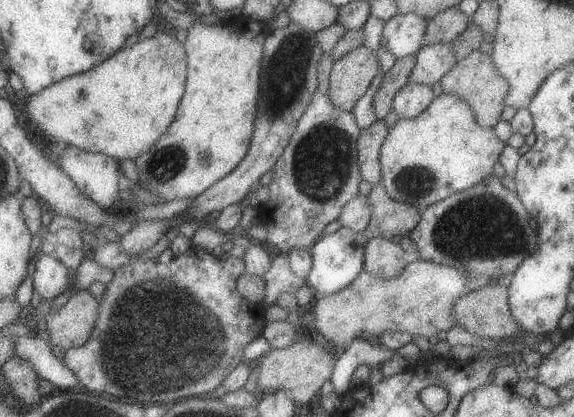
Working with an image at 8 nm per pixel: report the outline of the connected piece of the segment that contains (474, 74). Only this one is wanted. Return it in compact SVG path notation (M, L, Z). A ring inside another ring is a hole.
M473 51L466 58L458 60L452 69L442 76L440 87L444 94L454 95L466 106L470 106L474 120L480 128L493 128L499 122L503 110L502 102L508 93L508 84L496 73L488 55Z

